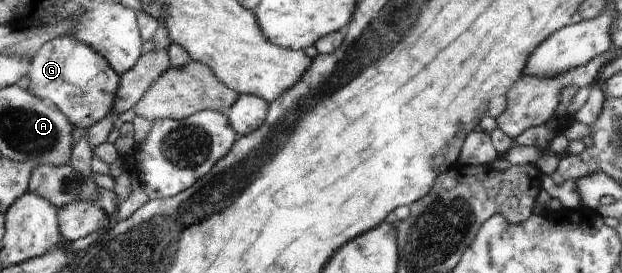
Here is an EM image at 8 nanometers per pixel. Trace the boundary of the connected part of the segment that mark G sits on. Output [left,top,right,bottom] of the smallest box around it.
[29,36,120,128]

